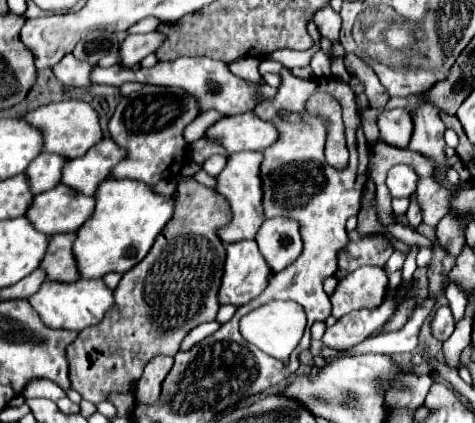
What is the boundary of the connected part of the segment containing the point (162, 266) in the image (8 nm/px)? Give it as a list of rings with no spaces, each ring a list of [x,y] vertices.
[[[181,175],[175,177],[177,191],[173,197],[175,209],[173,219],[165,225],[165,231],[157,235],[149,255],[137,267],[127,271],[121,277],[121,283],[113,291],[115,305],[105,313],[101,323],[87,327],[77,335],[77,339],[67,347],[67,363],[69,363],[69,381],[71,387],[87,401],[99,403],[111,391],[131,393],[129,383],[141,377],[143,367],[155,355],[175,355],[179,351],[181,339],[199,323],[215,321],[219,303],[217,303],[217,289],[221,283],[223,273],[223,259],[225,247],[221,245],[215,229],[225,225],[231,219],[231,211],[227,201],[209,187],[199,185],[193,177],[185,179]]]

